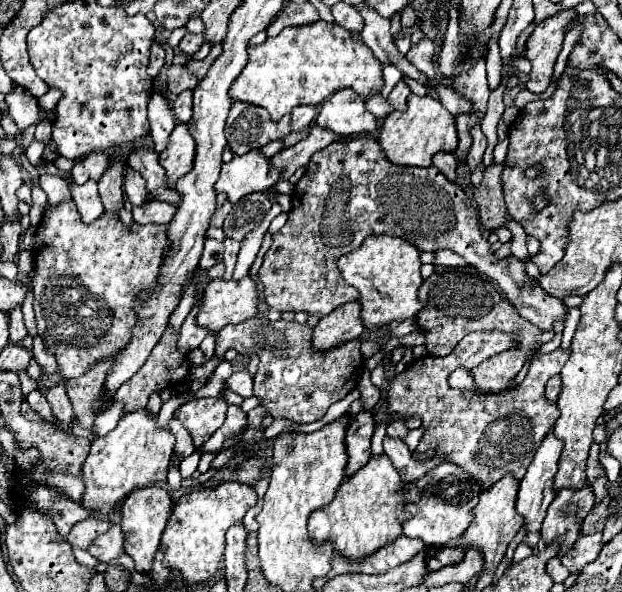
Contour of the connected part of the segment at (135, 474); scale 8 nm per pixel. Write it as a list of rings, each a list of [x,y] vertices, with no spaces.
[[[147,409],[125,413],[109,435],[95,437],[91,443],[89,457],[83,465],[83,507],[89,511],[109,513],[131,491],[165,481],[173,445],[175,435],[165,427],[157,427],[157,415],[149,417]]]

